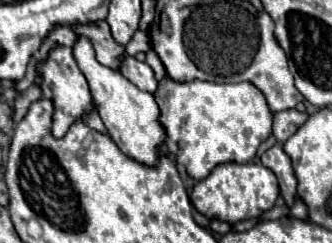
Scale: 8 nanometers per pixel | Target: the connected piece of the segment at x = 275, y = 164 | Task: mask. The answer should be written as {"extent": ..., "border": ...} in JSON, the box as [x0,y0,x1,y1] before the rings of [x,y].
{"extent":[261,145,297,207],"border":[[[275,145],[261,155],[261,163],[275,173],[275,177],[279,181],[281,197],[291,207],[295,203],[295,197],[297,197],[297,179],[295,179],[293,167],[291,167],[291,159],[283,153],[281,145]]]}

